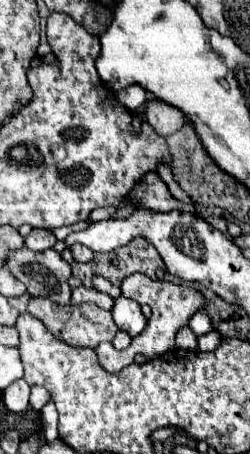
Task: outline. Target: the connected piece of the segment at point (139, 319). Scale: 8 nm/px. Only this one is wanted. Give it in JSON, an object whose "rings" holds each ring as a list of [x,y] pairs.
{"rings":[[[123,296],[115,300],[113,320],[121,330],[129,332],[133,338],[139,336],[147,326],[147,318],[143,316],[139,304],[135,300],[129,300],[129,298],[123,298]]]}

